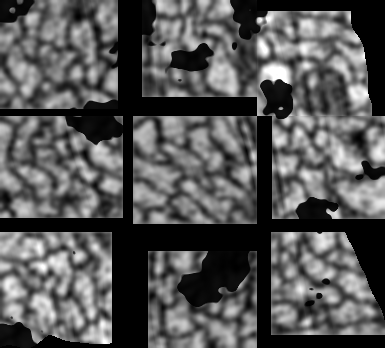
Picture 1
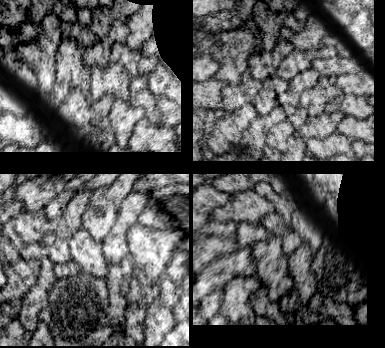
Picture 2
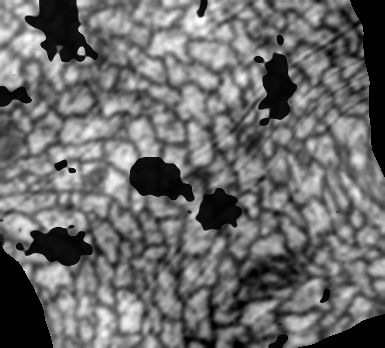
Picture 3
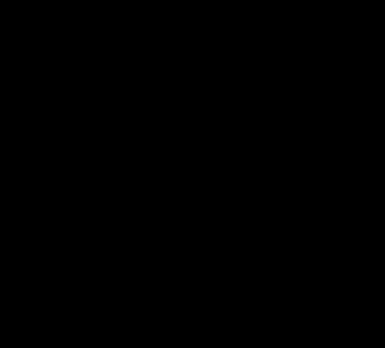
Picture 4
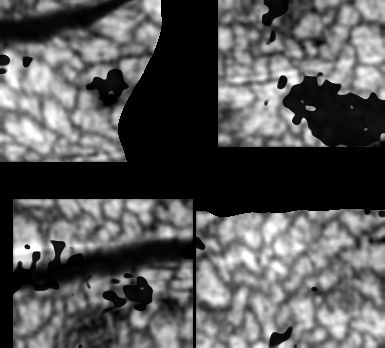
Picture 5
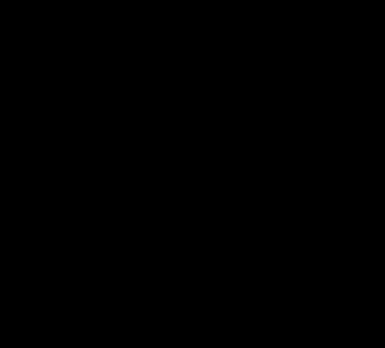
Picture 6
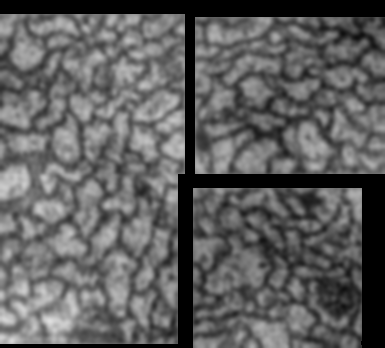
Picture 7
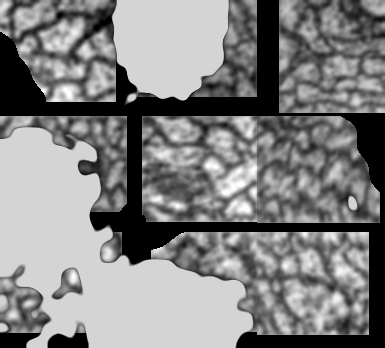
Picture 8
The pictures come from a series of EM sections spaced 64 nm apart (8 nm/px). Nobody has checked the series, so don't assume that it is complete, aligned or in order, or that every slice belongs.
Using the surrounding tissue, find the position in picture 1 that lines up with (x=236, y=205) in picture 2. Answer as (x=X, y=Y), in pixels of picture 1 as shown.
(x=109, y=168)

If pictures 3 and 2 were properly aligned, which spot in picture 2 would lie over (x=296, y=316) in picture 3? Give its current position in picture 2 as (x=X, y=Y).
(x=135, y=137)

